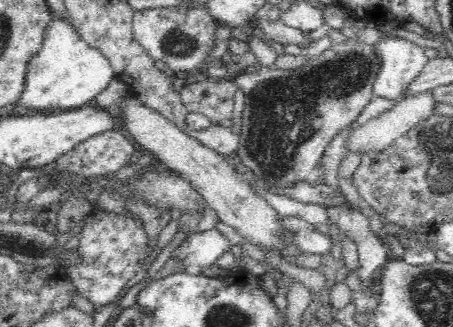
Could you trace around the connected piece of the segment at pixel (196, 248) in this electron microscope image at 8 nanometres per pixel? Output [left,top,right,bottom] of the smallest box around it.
[174,228,230,271]

